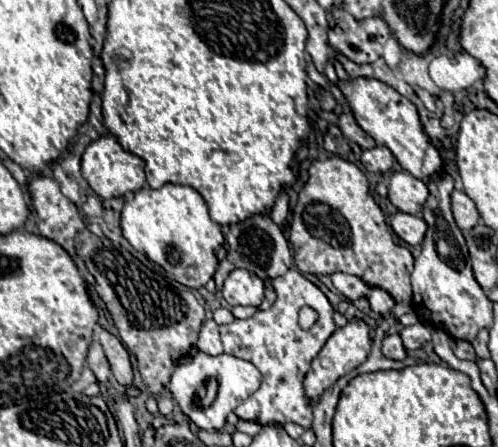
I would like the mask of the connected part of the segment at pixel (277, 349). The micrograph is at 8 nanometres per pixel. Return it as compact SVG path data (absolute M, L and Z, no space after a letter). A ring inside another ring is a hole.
M288 270L274 282L276 302L264 310L256 312L252 318L234 320L220 326L220 336L226 354L250 360L262 372L260 390L256 390L248 400L244 400L234 412L242 420L252 420L256 424L286 424L294 422L302 428L312 426L312 402L304 390L304 376L310 370L312 358L320 352L326 340L336 330L332 320L334 308L330 306L324 292L304 278L298 270ZM302 306L312 306L318 312L318 320L310 330L302 330L298 324L298 310Z

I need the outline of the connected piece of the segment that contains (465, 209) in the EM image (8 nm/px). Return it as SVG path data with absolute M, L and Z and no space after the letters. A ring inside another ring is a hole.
M460 190L452 192L452 212L454 212L454 220L460 230L470 230L480 220L480 214L478 214L472 198Z

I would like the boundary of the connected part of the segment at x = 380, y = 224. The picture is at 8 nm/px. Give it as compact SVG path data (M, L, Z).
M330 156L310 164L308 180L292 208L290 244L296 252L294 262L304 274L356 274L366 284L386 290L396 302L412 298L410 274L414 258L408 248L394 244L384 214L370 196L364 172L344 158Z

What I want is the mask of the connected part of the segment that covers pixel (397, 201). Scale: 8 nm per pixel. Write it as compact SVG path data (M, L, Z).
M392 172L388 184L388 200L406 214L418 214L424 200L428 198L428 188L422 180L414 178L410 172Z

